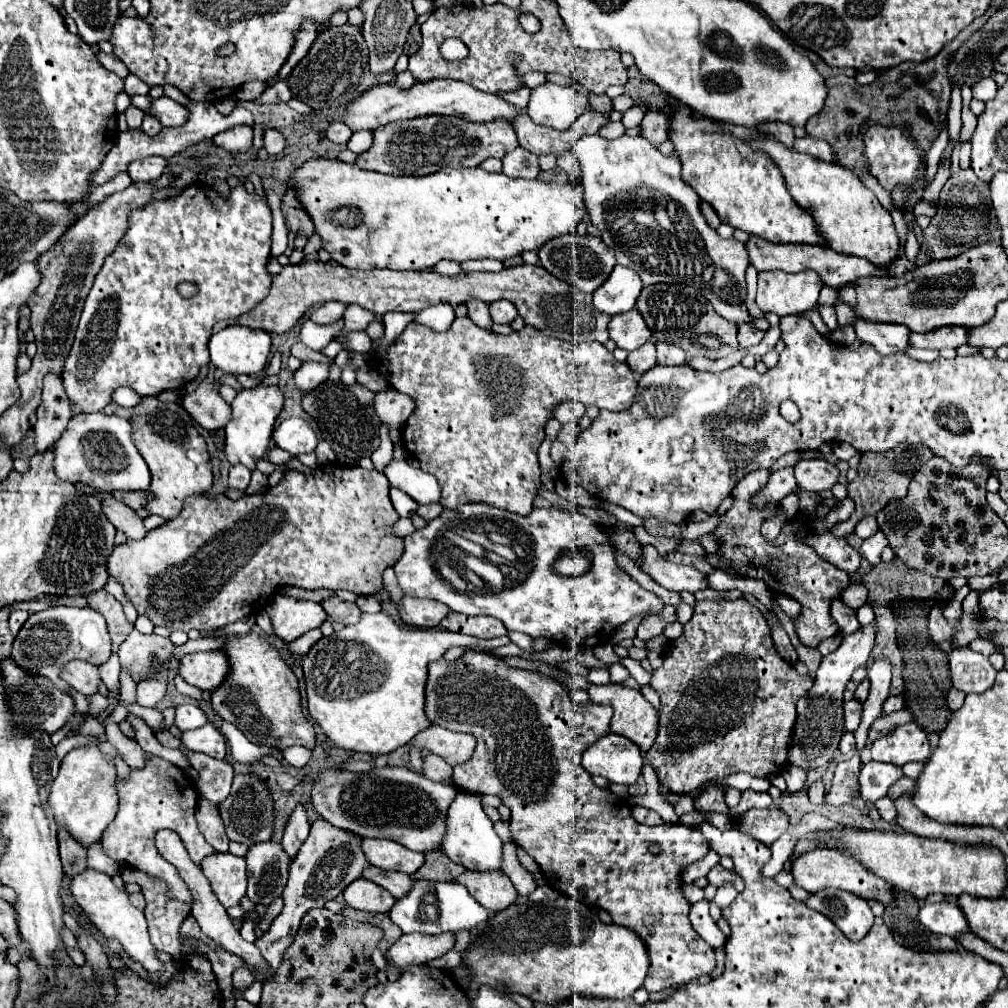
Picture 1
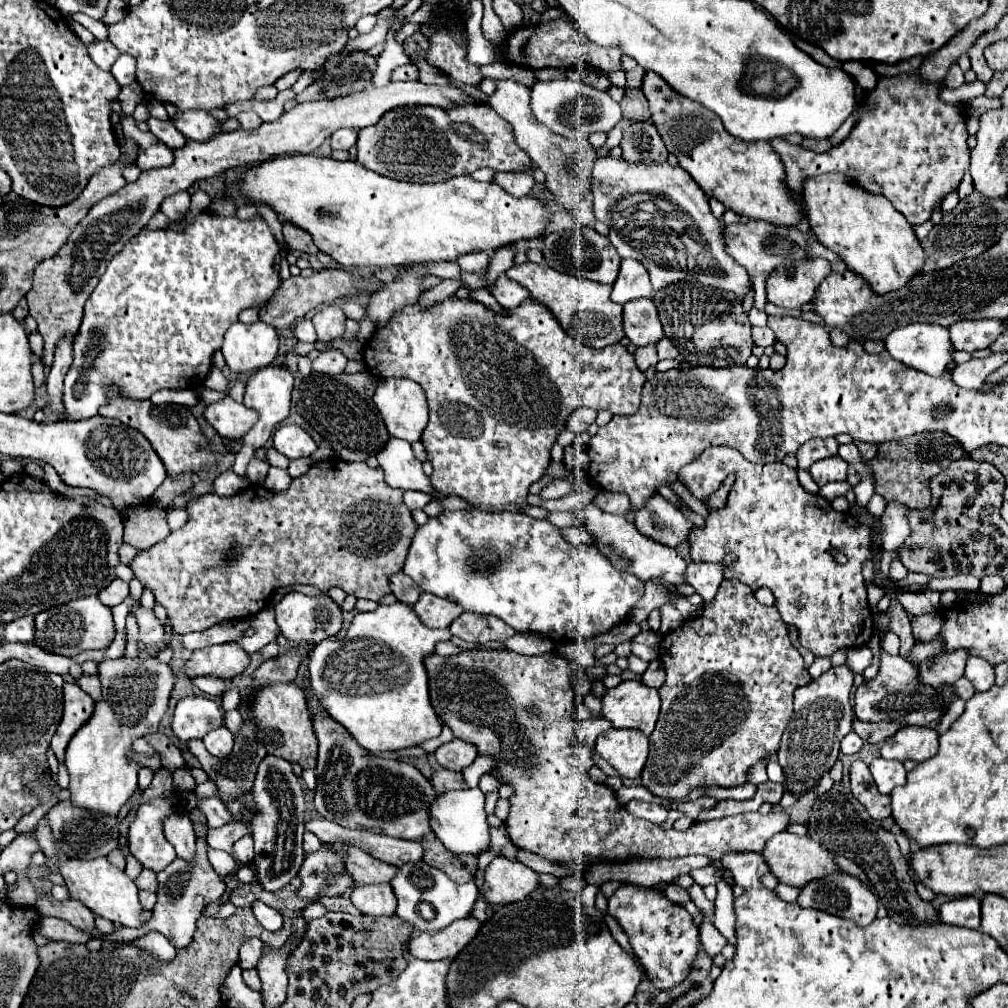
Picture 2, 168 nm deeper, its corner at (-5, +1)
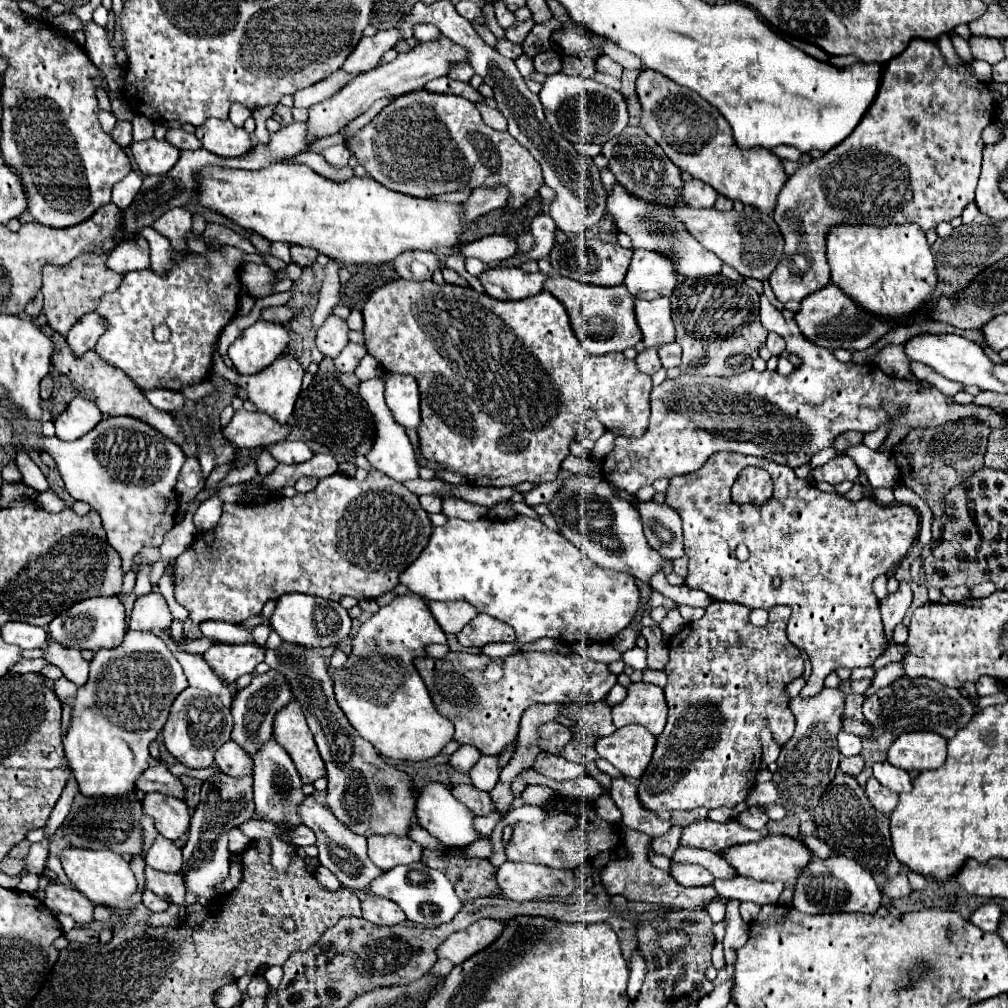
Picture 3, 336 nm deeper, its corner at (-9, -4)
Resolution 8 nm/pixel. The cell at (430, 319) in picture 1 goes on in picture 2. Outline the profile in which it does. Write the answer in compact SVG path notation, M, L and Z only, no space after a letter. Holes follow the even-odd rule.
M476 251L472 255L462 255L458 259L458 265L462 271L482 271L488 267L490 255L486 251Z

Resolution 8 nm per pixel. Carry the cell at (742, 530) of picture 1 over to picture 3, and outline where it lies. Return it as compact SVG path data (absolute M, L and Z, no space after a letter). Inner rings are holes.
M716 452L700 470L672 478L666 490L666 504L680 514L684 524L684 550L688 556L686 584L690 588L704 590L714 600L738 602L748 608L770 610L776 604L792 608L786 632L788 640L804 650L812 662L812 676L800 696L818 694L824 686L824 678L836 668L864 668L882 654L884 630L878 598L872 592L872 580L896 566L916 542L918 516L914 508L904 504L880 506L868 498L848 502L844 496L826 494L810 486L806 480L798 478L790 466L738 452ZM746 466L762 466L774 482L774 492L764 504L732 502L730 489ZM738 544L746 544L750 550L750 558L742 564L734 556ZM774 578L780 578L780 588L772 588Z

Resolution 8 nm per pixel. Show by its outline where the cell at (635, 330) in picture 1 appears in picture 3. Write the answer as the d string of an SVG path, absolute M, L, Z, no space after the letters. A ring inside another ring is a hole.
M668 298L636 300L636 322L642 330L642 342L646 348L656 348L674 342L676 330L672 324L672 308Z

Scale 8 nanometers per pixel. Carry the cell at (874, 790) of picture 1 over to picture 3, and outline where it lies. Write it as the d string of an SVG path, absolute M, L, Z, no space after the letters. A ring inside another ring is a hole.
M876 762L874 764L874 778L886 786L888 790L896 792L896 794L902 794L902 792L908 792L912 790L912 784L910 784L910 776L908 772L888 764L888 762Z

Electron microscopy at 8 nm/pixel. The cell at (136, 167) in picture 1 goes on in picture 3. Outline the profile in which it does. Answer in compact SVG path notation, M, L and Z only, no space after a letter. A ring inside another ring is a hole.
M150 138L144 142L132 142L130 152L140 172L146 176L168 172L178 162L178 156L180 156L178 148L174 148L166 140L156 140L156 138Z

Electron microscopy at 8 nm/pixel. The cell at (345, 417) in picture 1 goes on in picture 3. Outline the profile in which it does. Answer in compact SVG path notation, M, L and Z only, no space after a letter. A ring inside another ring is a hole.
M322 360L312 384L296 400L292 424L296 424L308 440L316 440L332 450L336 458L354 460L358 454L368 454L374 446L374 418L358 394L360 380L356 374L338 374L332 360Z

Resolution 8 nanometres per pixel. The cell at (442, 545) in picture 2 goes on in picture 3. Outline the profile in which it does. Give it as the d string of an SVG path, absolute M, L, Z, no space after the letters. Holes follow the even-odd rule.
M528 516L492 522L490 518L476 522L450 518L444 526L432 530L428 546L400 574L400 582L428 600L462 600L472 604L478 612L510 624L516 630L518 644L536 642L544 636L562 642L608 642L632 622L640 606L640 586L632 576L592 564L562 534L548 530L540 520Z

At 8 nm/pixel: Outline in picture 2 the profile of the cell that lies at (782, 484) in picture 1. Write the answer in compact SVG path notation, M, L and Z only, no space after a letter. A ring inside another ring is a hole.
M832 437L832 439L810 439L808 443L804 443L804 447L800 447L798 469L808 469L818 459L832 457L836 453L838 453L836 437Z

